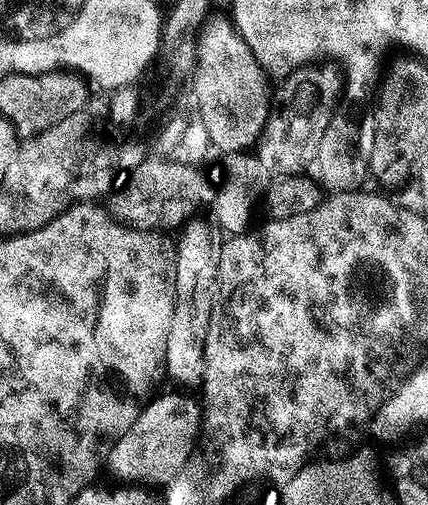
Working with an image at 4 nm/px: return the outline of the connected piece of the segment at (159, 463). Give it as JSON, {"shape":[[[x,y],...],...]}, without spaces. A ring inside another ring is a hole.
{"shape":[[[177,391],[159,396],[146,407],[144,404],[131,429],[115,441],[107,460],[108,470],[110,467],[121,478],[118,480],[129,485],[148,485],[157,489],[157,486],[169,484],[193,456],[193,448],[201,434],[202,418],[202,404]]]}

